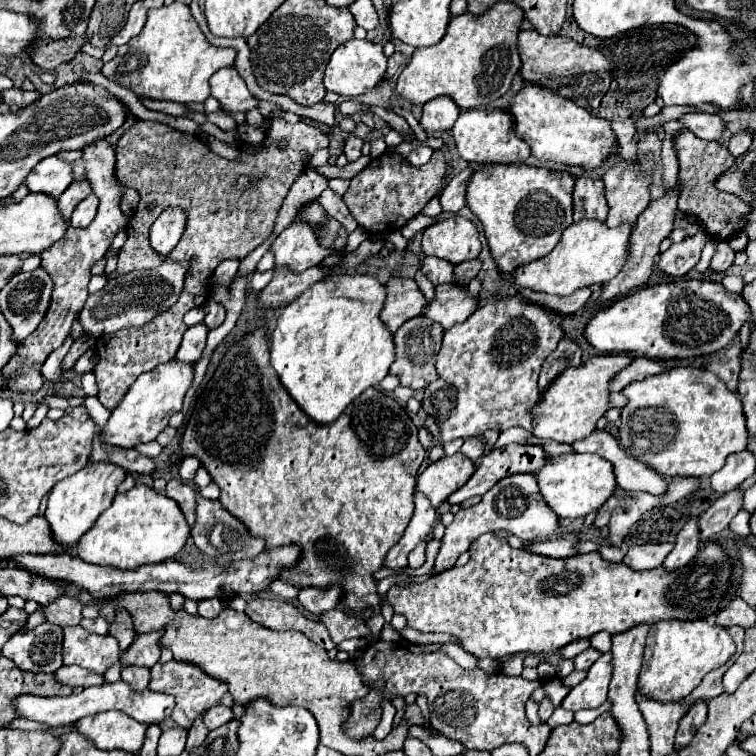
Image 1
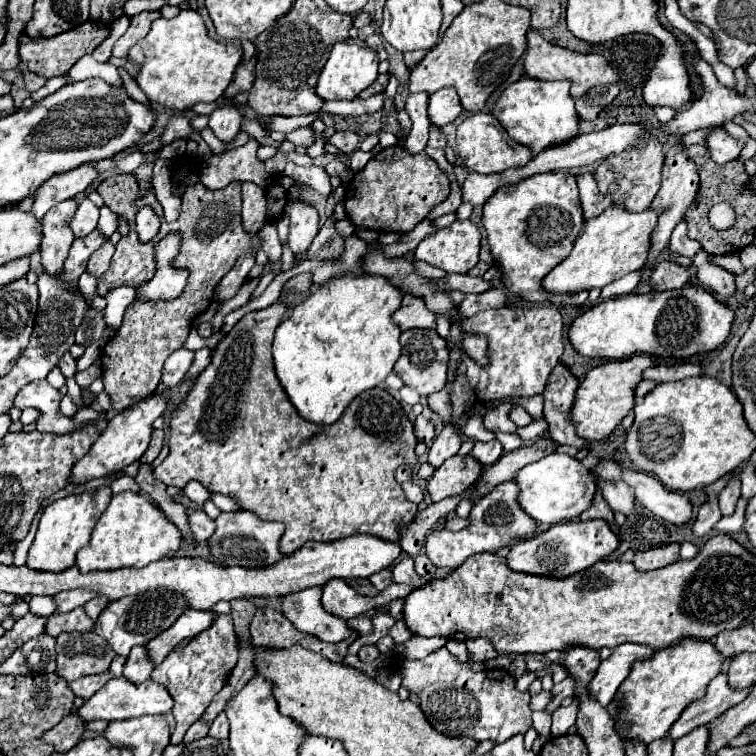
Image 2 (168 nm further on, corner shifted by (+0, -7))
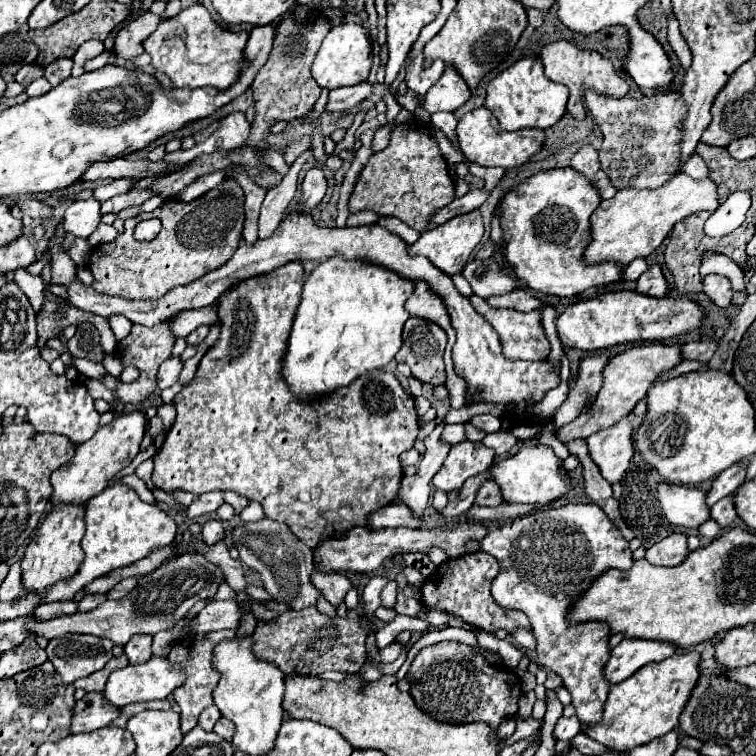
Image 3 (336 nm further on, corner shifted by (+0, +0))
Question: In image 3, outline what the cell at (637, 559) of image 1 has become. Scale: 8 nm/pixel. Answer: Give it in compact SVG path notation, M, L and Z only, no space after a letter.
M673 533L673 535L665 537L663 541L655 543L653 547L649 547L645 559L659 567L675 567L675 565L683 563L687 555L689 555L687 535Z

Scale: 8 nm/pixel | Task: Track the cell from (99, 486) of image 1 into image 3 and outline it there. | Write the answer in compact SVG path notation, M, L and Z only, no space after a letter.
M63 505L63 509L53 509L43 519L39 529L35 531L33 541L25 549L25 557L21 561L23 591L17 595L15 603L25 599L27 595L39 595L43 599L43 595L47 593L47 589L51 585L55 585L57 581L63 581L63 579L71 579L79 571L79 565L85 557L85 553L79 545L83 539L83 533L85 533L83 517L85 517L83 505Z

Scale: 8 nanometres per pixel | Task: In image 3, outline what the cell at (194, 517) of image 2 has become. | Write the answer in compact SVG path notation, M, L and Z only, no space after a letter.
M207 521L203 525L201 537L203 537L203 543L205 545L215 545L217 541L221 541L225 537L225 529L223 529L221 521Z

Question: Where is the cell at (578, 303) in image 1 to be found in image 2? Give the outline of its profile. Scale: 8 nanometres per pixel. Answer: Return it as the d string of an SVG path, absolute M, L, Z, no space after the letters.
M563 172L535 174L517 184L497 188L483 206L483 226L493 262L503 272L503 284L511 294L533 304L555 306L581 306L588 299L589 292L585 290L581 296L561 296L541 290L541 278L571 252L583 226L575 176Z

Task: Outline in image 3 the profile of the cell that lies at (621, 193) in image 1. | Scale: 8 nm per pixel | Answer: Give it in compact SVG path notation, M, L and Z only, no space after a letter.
M589 91L585 95L585 105L603 133L603 145L599 149L601 167L617 189L631 185L639 189L659 187L679 173L681 127L687 117L687 103L681 91L655 91L651 97L641 99L615 99Z

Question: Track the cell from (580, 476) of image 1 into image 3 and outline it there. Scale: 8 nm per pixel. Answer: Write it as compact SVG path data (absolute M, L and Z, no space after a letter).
M523 445L493 467L493 481L499 485L505 503L547 503L563 497L569 491L567 473L557 467L557 455L545 445Z

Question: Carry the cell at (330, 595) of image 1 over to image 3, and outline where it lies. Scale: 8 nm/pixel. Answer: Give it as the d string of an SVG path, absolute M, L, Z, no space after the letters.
M313 569L311 583L333 607L337 607L343 601L345 593L351 589L351 581L343 573L335 573L335 571Z

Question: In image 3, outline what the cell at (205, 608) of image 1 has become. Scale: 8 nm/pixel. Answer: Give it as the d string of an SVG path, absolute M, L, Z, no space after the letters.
M231 629L207 633L207 635L205 635L205 641L193 641L193 639L185 641L185 649L187 649L187 651L183 651L183 641L181 641L181 643L177 645L179 649L173 649L173 651L169 653L169 661L183 665L183 669L185 669L185 673L187 673L185 685L181 685L181 687L175 689L175 693L173 693L177 705L181 707L181 729L183 729L183 733L189 733L189 731L197 725L199 715L203 713L203 709L207 709L207 705L213 705L211 693L213 693L213 689L217 687L217 683L219 683L219 673L215 673L215 669L211 667L213 645L217 645L217 643L223 641L223 639L231 639L233 635L235 635L235 631L231 631Z

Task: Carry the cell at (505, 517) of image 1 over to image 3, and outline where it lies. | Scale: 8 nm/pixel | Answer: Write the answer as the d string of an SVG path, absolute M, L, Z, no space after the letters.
M489 479L485 481L475 495L475 505L487 505L487 507L497 507L499 503L503 503L503 499L499 497L499 487Z

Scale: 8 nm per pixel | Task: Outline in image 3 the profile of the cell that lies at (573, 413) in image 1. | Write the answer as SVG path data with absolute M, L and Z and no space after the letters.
M649 343L649 345L637 345L631 347L627 351L623 351L621 355L615 355L605 373L605 381L603 381L603 389L599 391L595 405L587 411L581 413L575 421L567 423L561 427L559 437L563 443L573 441L573 439L585 439L595 431L607 429L611 425L615 425L621 417L629 415L633 411L633 407L647 395L649 387L655 383L655 379L667 371L671 371L673 367L677 367L683 361L681 357L681 345L667 345L667 343Z

